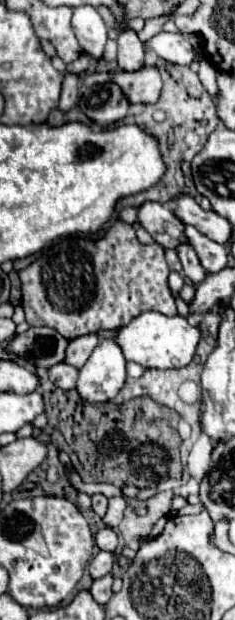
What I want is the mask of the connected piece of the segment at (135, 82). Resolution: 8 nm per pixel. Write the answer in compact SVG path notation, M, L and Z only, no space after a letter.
M142 66L136 72L118 70L114 74L106 74L106 72L88 74L84 79L84 85L92 88L96 84L106 84L109 81L116 82L132 104L156 102L162 90L162 78L156 66Z

